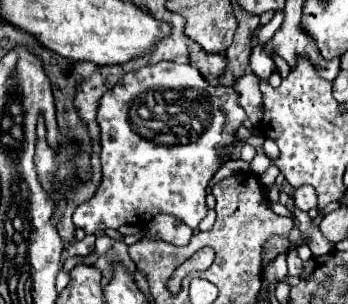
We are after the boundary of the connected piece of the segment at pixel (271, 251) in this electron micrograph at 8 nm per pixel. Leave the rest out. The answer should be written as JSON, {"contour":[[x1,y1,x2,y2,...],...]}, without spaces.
{"contour":[[271,236,265,244,262,258,262,270,265,270,266,265,275,258,278,254,286,252,290,245,288,236]]}

